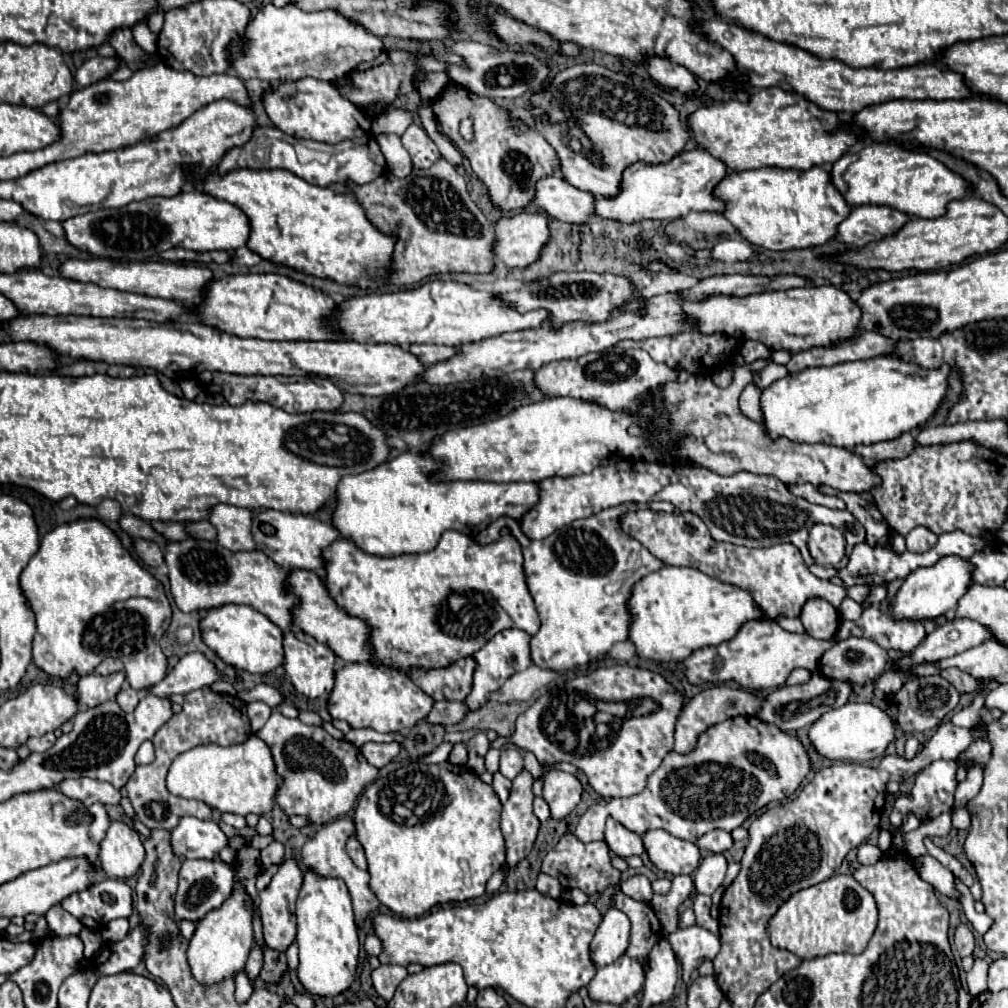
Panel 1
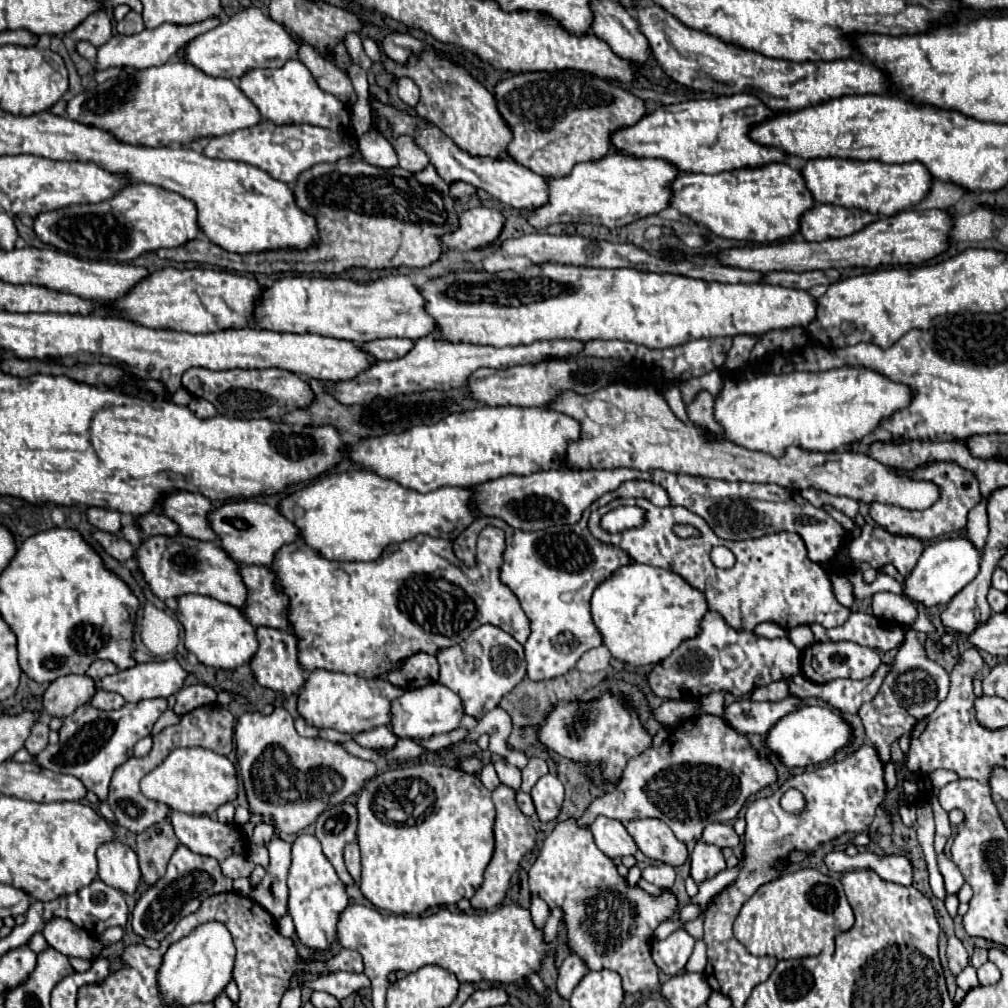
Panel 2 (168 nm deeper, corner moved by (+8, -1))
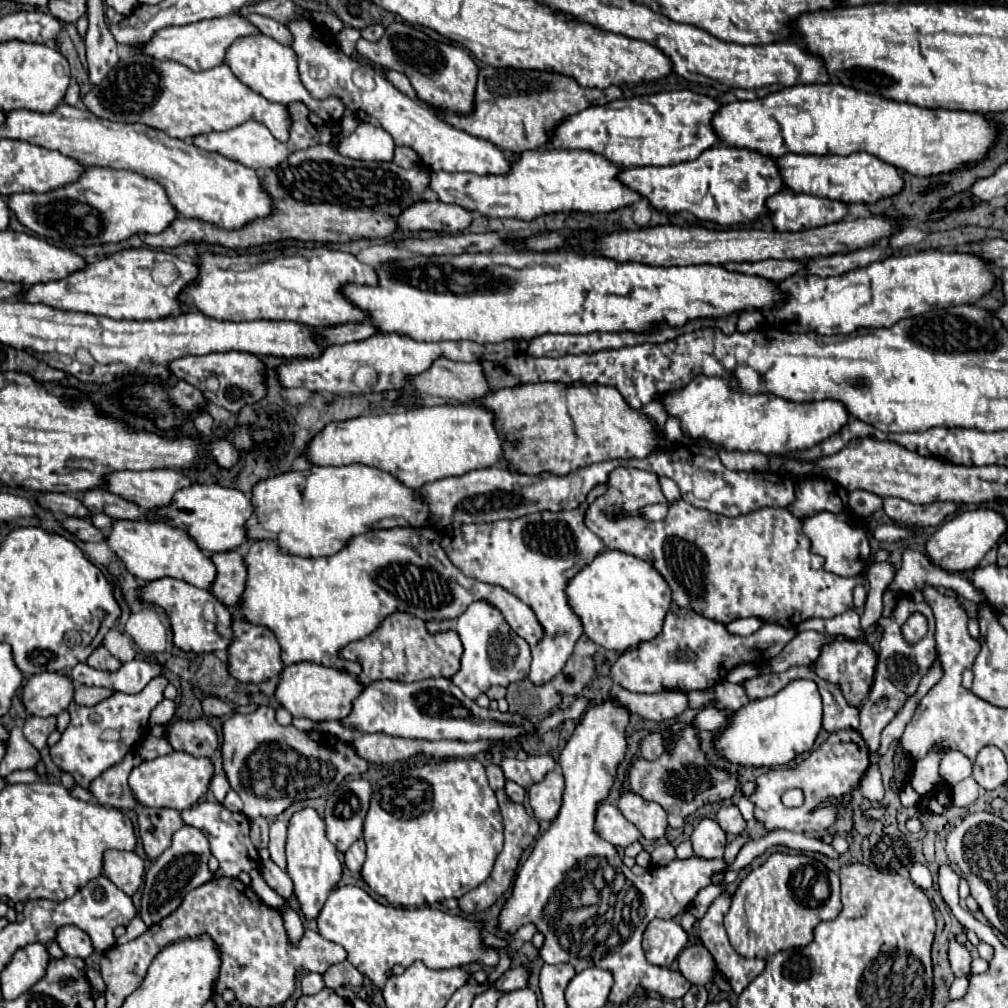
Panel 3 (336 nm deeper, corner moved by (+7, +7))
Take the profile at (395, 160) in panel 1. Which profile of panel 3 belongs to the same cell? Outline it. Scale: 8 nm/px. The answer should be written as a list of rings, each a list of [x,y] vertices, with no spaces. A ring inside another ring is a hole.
[[[360,122],[354,134],[342,138],[342,142],[338,144],[338,152],[354,160],[386,162],[394,158],[394,140],[386,130]]]

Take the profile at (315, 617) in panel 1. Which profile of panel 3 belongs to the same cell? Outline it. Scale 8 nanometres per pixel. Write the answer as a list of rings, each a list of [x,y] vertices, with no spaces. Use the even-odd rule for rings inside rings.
[[[222,552],[212,554],[212,560],[218,568],[218,580],[212,588],[214,596],[218,596],[218,600],[224,602],[228,608],[238,608],[248,578],[248,566],[244,562],[244,556],[238,552]]]

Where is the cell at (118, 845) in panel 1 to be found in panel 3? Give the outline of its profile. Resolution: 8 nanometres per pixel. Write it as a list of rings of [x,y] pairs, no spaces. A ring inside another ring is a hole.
[[[106,850],[104,876],[112,880],[124,894],[132,896],[140,888],[144,878],[144,860],[136,852]]]

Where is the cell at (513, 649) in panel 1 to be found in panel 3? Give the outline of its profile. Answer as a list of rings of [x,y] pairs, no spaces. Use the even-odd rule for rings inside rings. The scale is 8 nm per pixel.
[[[474,602],[458,620],[446,620],[442,624],[426,624],[430,634],[440,634],[454,630],[464,646],[460,658],[460,670],[450,678],[468,698],[476,700],[480,694],[488,692],[492,686],[508,686],[516,680],[528,676],[530,670],[530,646],[524,638],[520,638],[504,620],[498,608],[486,602]]]

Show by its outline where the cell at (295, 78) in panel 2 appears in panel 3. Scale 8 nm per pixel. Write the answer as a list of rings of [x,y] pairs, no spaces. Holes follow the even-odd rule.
[[[260,34],[260,36],[248,36],[242,40],[236,40],[228,52],[226,52],[226,64],[232,68],[234,76],[246,84],[248,88],[252,88],[254,92],[262,94],[266,100],[270,102],[278,102],[278,104],[290,104],[290,102],[304,102],[310,110],[318,112],[318,116],[322,120],[326,120],[328,124],[338,124],[340,118],[344,116],[344,102],[336,96],[318,100],[312,98],[310,92],[306,90],[306,86],[300,80],[298,74],[298,56],[290,46],[278,44],[276,40]]]

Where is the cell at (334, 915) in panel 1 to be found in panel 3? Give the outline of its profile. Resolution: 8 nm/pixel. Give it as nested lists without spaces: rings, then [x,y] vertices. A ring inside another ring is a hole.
[[[306,808],[296,812],[288,824],[288,842],[286,842],[286,858],[288,858],[288,876],[294,882],[294,896],[300,904],[302,916],[306,920],[318,918],[326,898],[338,886],[342,878],[342,864],[336,856],[334,844],[326,838],[324,820],[316,814],[316,810]]]

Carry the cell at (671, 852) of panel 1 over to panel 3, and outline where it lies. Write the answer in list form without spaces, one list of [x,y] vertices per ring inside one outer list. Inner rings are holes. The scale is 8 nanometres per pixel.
[[[624,792],[618,800],[618,808],[626,820],[630,820],[646,840],[660,840],[668,830],[668,818],[660,804],[642,800],[632,792]]]

